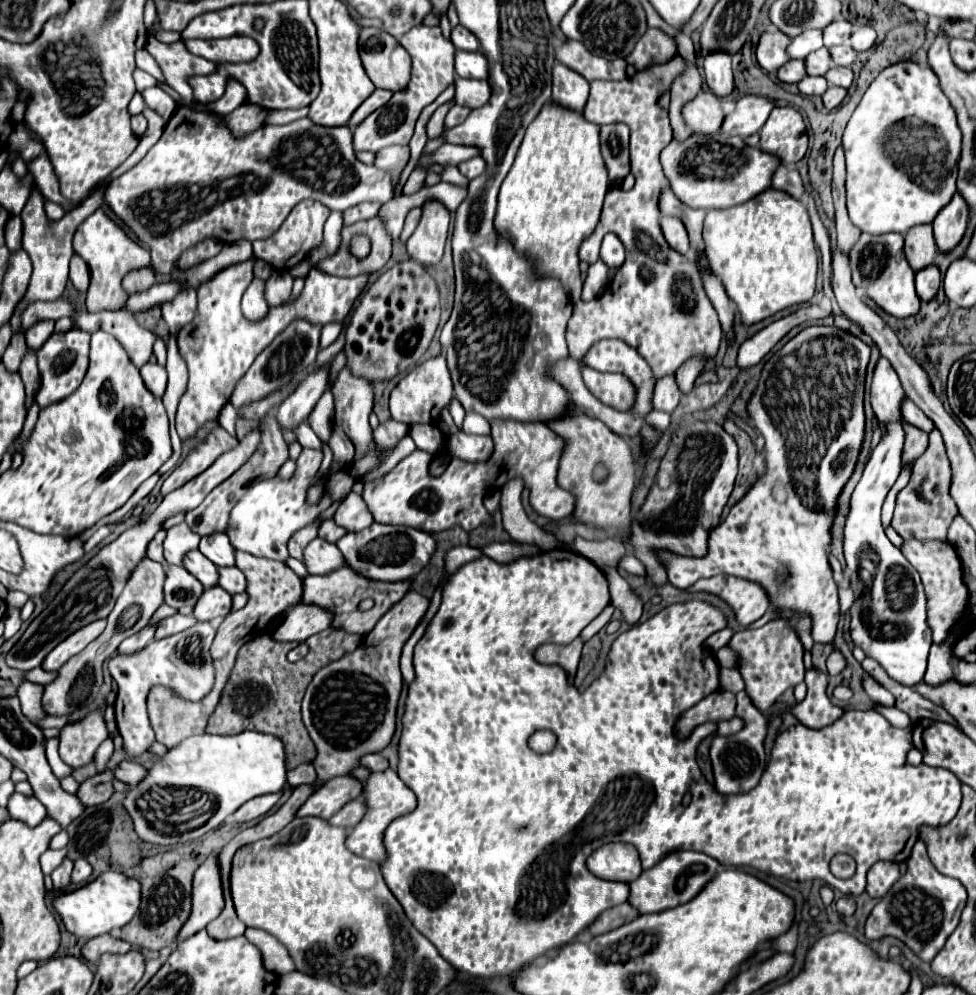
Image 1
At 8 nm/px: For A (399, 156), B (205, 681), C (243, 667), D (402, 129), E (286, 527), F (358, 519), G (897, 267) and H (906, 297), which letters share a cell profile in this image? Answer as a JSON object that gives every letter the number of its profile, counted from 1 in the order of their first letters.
{"A":1,"B":2,"C":3,"D":4,"E":5,"F":6,"G":7,"H":7}

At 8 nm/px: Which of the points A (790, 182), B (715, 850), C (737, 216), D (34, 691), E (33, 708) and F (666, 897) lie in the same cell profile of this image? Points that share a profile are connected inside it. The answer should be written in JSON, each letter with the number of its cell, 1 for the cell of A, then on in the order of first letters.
{"A":1,"B":2,"C":3,"D":4,"E":4,"F":5}

